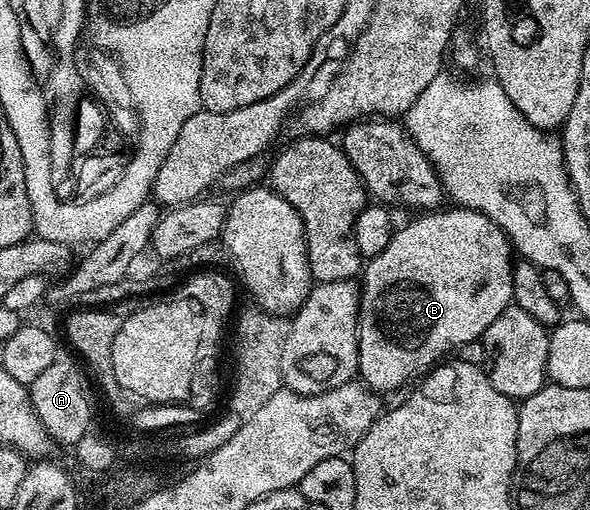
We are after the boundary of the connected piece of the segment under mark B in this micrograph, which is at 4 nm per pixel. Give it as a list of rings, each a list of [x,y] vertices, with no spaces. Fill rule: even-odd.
[[[439,208],[433,212],[423,213],[421,216],[414,216],[407,226],[399,225],[394,231],[392,240],[388,240],[388,248],[380,252],[380,256],[369,259],[365,263],[360,275],[360,297],[358,299],[358,373],[361,379],[370,390],[383,392],[382,390],[398,390],[405,382],[413,383],[421,379],[439,360],[445,359],[460,344],[477,342],[481,339],[482,333],[504,312],[512,302],[512,276],[514,275],[514,262],[510,239],[506,233],[498,227],[488,216],[484,216],[475,210],[464,210],[461,208],[450,208],[446,210]]]

